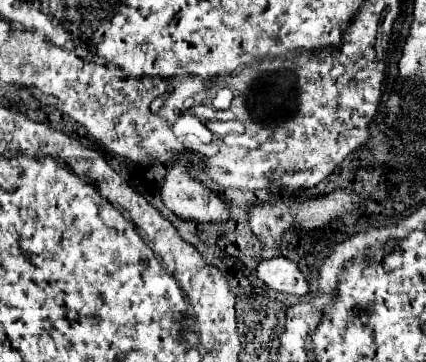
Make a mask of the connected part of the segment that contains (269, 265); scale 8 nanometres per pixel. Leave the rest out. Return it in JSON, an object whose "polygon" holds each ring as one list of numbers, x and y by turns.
{"polygon":[[273,257,263,259,257,267,257,277,271,287,273,291,291,293,291,295,307,295,309,283,297,263,293,263,287,257]]}

